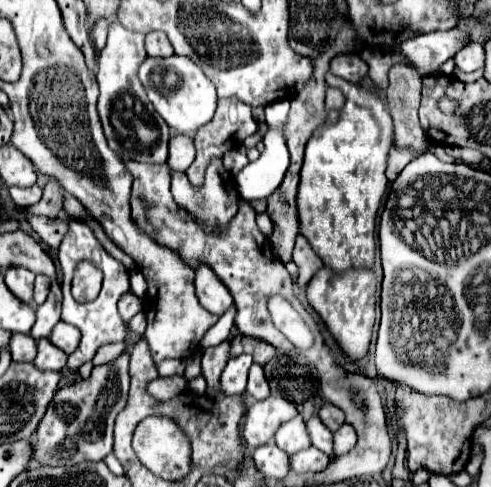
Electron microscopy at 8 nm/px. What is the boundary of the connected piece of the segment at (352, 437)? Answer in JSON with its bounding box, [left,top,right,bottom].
[334,423,358,455]

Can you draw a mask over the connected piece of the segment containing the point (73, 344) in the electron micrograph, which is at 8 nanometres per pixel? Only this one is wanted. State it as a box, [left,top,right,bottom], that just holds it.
[50,321,80,355]

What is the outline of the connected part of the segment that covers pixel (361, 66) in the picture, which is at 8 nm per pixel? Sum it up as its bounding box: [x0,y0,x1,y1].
[330,53,368,83]

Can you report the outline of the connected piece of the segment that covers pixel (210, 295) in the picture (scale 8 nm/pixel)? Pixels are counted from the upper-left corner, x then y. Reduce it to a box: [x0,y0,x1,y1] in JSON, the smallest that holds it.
[196,265,232,315]

